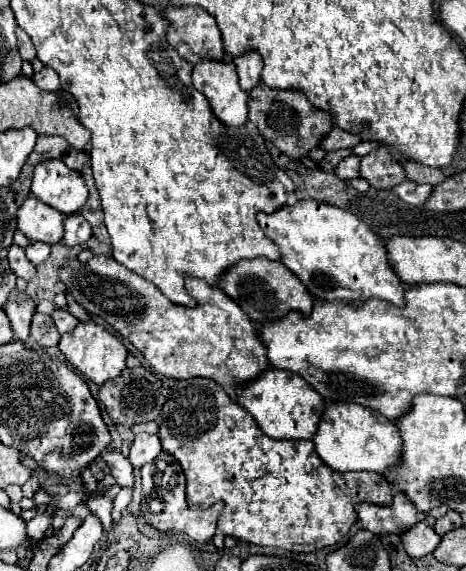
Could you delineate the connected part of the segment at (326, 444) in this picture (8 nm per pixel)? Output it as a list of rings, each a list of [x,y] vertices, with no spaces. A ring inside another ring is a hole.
[[[325,404],[317,432],[313,436],[319,458],[337,472],[373,470],[383,474],[389,466],[399,462],[401,436],[395,422],[387,420],[381,412],[365,408],[361,404]]]

